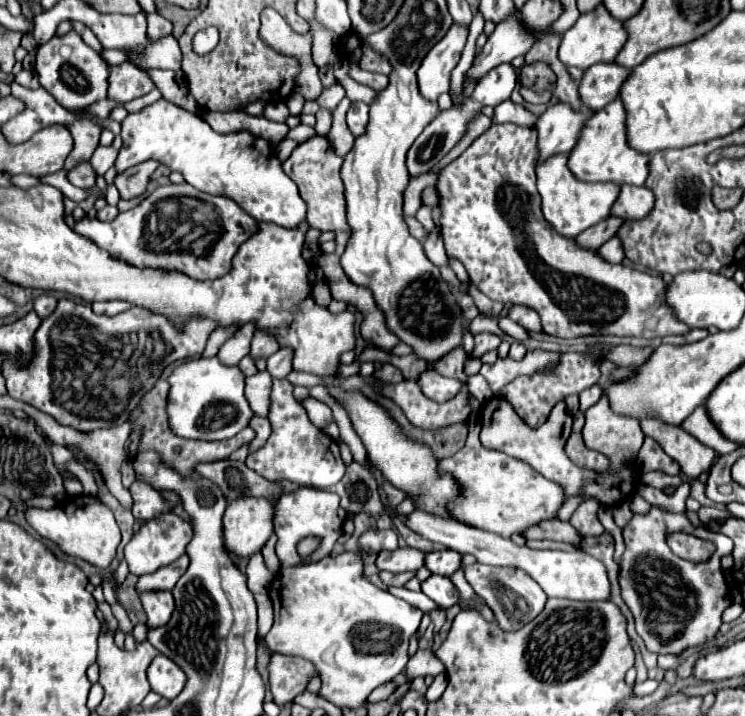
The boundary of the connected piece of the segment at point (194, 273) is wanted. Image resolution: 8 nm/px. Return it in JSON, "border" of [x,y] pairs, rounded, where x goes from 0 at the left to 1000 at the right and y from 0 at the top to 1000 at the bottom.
{"border":[[[224,257],[213,260],[184,291],[162,296],[149,310],[114,302],[98,321],[173,369],[243,377],[256,388],[289,391],[310,377],[313,355],[345,324],[345,307],[302,274],[262,265],[254,257]]]}

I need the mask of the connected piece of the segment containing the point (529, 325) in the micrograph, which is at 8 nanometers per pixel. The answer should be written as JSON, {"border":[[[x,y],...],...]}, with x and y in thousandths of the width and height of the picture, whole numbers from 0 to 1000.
{"border":[[[690,426],[685,432],[682,443],[698,453],[710,464],[722,464],[728,459],[726,448],[721,436],[706,427]]]}

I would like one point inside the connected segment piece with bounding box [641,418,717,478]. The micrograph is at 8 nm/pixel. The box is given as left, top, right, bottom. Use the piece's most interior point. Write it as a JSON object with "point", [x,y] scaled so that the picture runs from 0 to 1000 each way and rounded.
{"point":[930,638]}

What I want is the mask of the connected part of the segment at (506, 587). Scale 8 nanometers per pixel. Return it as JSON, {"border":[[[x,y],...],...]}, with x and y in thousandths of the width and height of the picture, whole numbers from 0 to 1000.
{"border":[[[632,788],[627,791],[627,802],[632,821],[654,841],[662,852],[664,866],[675,880],[697,880],[702,872],[713,869],[732,846],[732,830],[710,830],[710,804],[694,793],[670,793],[670,791],[651,791],[651,788]]]}

